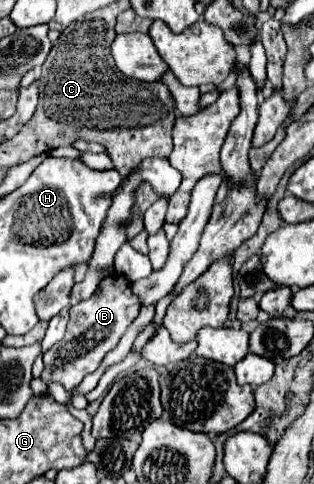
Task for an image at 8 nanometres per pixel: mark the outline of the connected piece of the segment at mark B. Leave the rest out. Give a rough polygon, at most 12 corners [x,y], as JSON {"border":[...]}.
{"border":[[111,273],[71,307],[65,337],[43,353],[41,379],[67,391],[99,367],[137,315]]}

